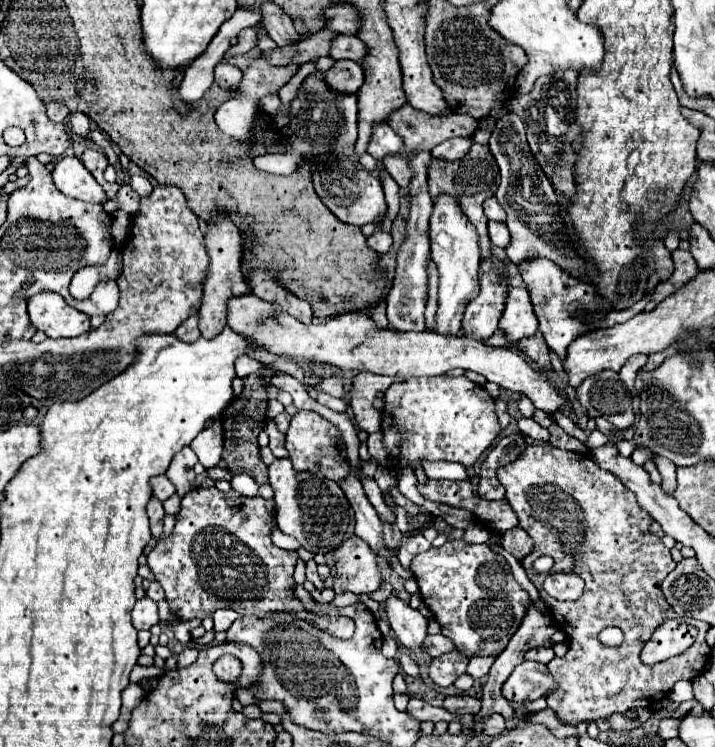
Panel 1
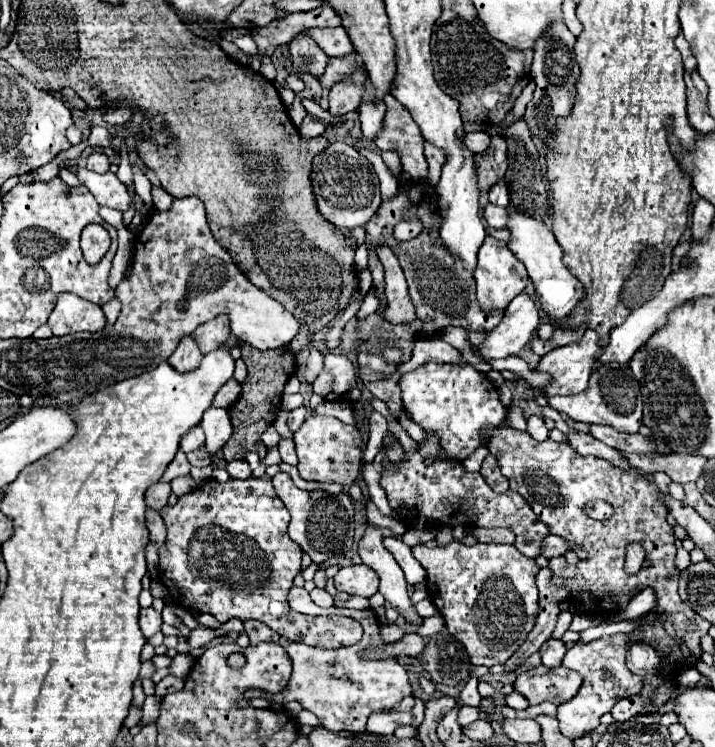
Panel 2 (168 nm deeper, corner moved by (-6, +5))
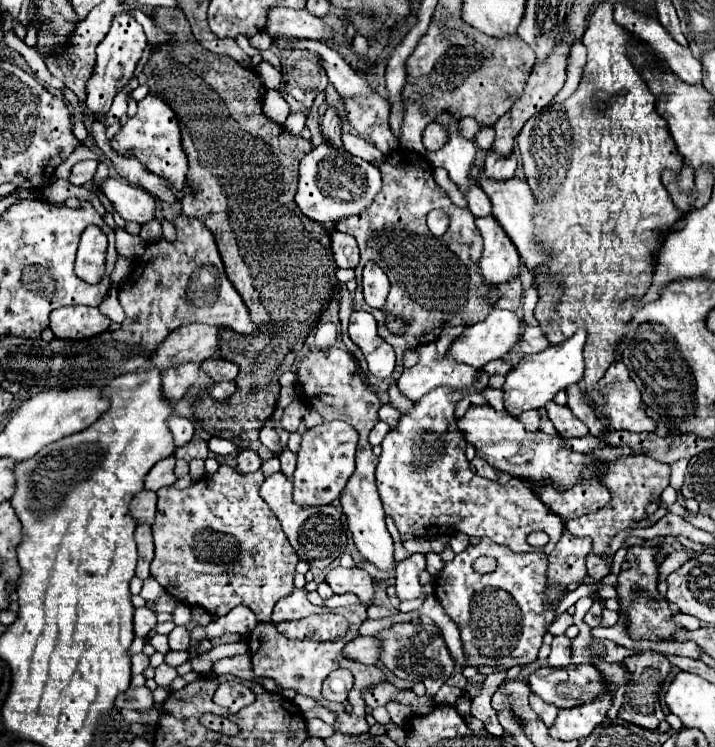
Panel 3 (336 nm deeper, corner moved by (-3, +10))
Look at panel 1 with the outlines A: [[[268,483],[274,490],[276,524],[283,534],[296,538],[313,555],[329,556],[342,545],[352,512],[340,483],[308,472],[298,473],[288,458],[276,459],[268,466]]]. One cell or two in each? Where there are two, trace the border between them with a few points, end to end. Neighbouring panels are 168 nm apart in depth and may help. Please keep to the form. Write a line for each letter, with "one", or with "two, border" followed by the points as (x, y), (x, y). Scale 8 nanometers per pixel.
A: one

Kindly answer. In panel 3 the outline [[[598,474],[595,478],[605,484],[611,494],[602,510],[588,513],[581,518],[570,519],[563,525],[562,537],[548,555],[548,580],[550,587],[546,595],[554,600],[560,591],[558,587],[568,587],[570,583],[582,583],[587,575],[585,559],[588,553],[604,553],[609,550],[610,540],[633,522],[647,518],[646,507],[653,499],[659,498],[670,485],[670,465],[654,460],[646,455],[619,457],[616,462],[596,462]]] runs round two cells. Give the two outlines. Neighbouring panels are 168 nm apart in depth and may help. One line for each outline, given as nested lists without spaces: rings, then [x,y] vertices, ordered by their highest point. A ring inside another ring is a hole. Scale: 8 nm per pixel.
[[[646,455],[619,457],[616,462],[596,462],[598,474],[595,478],[605,484],[611,494],[610,500],[602,510],[588,513],[581,518],[566,521],[566,529],[574,536],[592,540],[591,553],[607,554],[610,540],[633,522],[647,518],[646,507],[653,499],[659,498],[670,485],[670,465],[654,460]]]
[[[563,525],[562,537],[548,555],[548,580],[550,587],[546,595],[554,600],[560,591],[558,587],[568,587],[570,583],[582,583],[587,575],[585,559],[592,550],[592,540],[574,536]]]

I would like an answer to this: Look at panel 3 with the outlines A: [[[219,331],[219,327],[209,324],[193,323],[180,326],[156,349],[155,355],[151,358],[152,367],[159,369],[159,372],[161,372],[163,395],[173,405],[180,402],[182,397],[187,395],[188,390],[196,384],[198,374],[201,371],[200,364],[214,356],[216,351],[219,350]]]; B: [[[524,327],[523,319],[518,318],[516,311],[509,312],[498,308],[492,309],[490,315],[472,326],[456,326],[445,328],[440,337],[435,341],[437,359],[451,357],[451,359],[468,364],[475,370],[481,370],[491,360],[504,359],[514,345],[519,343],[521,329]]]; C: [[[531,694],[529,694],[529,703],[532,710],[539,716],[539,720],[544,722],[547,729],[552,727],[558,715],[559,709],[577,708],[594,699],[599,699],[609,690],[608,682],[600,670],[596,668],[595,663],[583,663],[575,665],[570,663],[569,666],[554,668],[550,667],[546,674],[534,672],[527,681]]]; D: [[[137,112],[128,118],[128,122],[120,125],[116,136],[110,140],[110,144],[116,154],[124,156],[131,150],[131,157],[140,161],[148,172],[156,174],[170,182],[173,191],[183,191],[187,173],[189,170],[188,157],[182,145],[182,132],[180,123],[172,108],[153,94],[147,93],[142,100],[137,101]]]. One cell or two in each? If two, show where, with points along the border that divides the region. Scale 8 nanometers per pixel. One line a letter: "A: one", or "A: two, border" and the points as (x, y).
A: two, border (199, 364), (196, 362), (171, 364), (161, 373)
B: two, border (465, 326), (449, 345), (445, 356)
C: two, border (531, 692), (533, 691), (542, 699), (559, 708)
D: one

